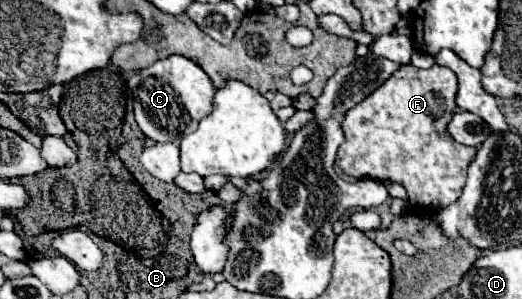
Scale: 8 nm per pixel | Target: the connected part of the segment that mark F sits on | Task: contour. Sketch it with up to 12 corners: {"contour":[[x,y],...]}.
{"contour":[[401,66],[345,114],[335,162],[439,210],[475,148],[445,132],[453,72]]}

